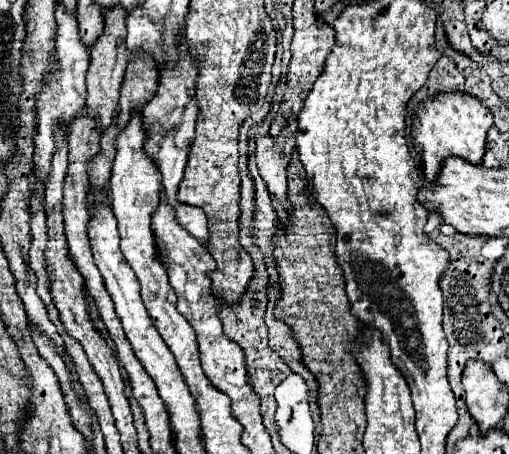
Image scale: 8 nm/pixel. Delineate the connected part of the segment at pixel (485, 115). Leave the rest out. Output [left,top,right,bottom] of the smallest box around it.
[413,91,493,181]

